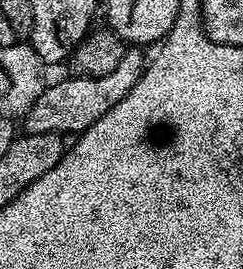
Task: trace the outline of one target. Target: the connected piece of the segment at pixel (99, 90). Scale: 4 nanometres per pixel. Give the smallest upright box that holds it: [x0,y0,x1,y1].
[25,50,144,134]

